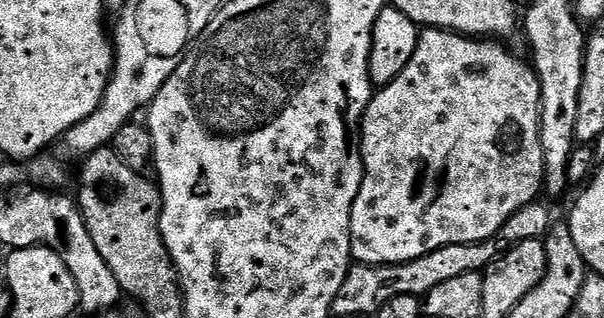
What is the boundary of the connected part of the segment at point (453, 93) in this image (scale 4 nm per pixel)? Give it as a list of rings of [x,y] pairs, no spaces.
[[[422,28],[418,34],[416,42],[416,52],[412,54],[412,59],[408,61],[408,66],[392,78],[392,82],[381,85],[371,95],[370,105],[366,107],[366,112],[362,115],[360,125],[360,151],[362,154],[362,185],[354,199],[352,214],[350,215],[350,255],[358,264],[407,264],[409,260],[415,260],[421,256],[427,256],[432,250],[440,250],[440,246],[452,246],[453,244],[471,244],[481,240],[494,240],[501,233],[502,228],[524,206],[535,203],[537,192],[541,193],[544,188],[544,169],[542,166],[542,151],[540,150],[540,134],[538,133],[538,111],[540,110],[540,82],[538,75],[534,73],[533,67],[526,64],[518,56],[513,56],[506,48],[501,48],[501,43],[490,38],[471,38],[469,36],[459,36],[457,32],[447,32],[444,28]]]

